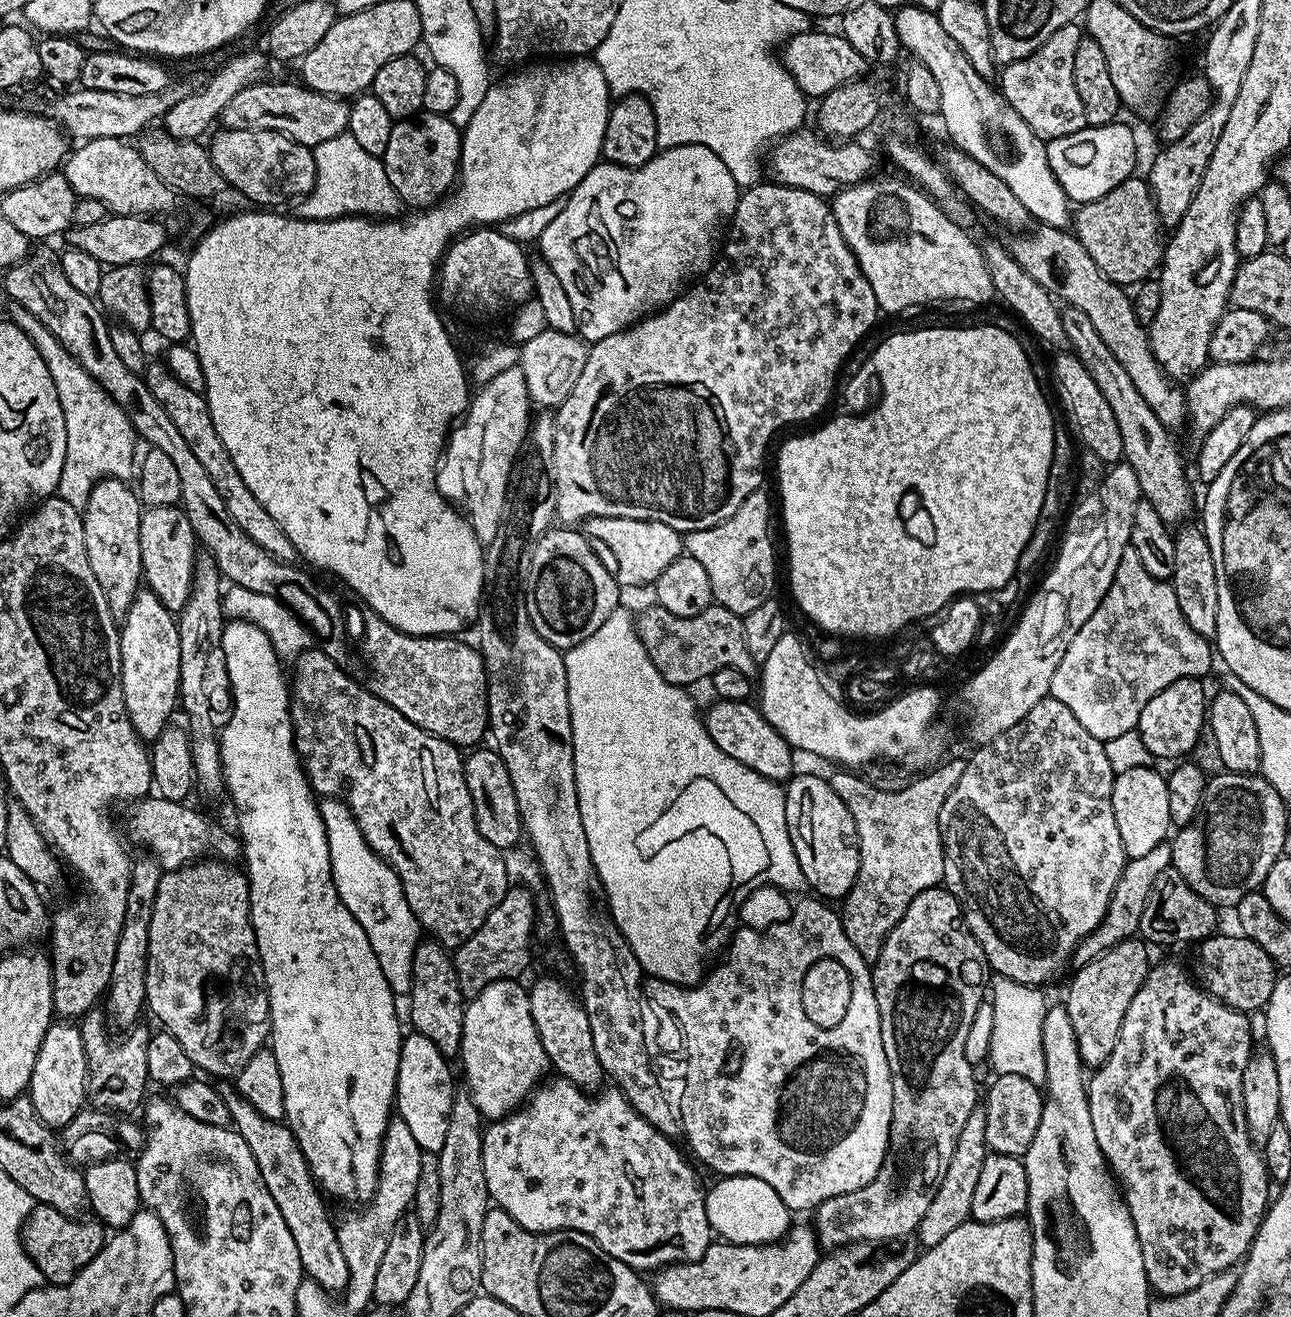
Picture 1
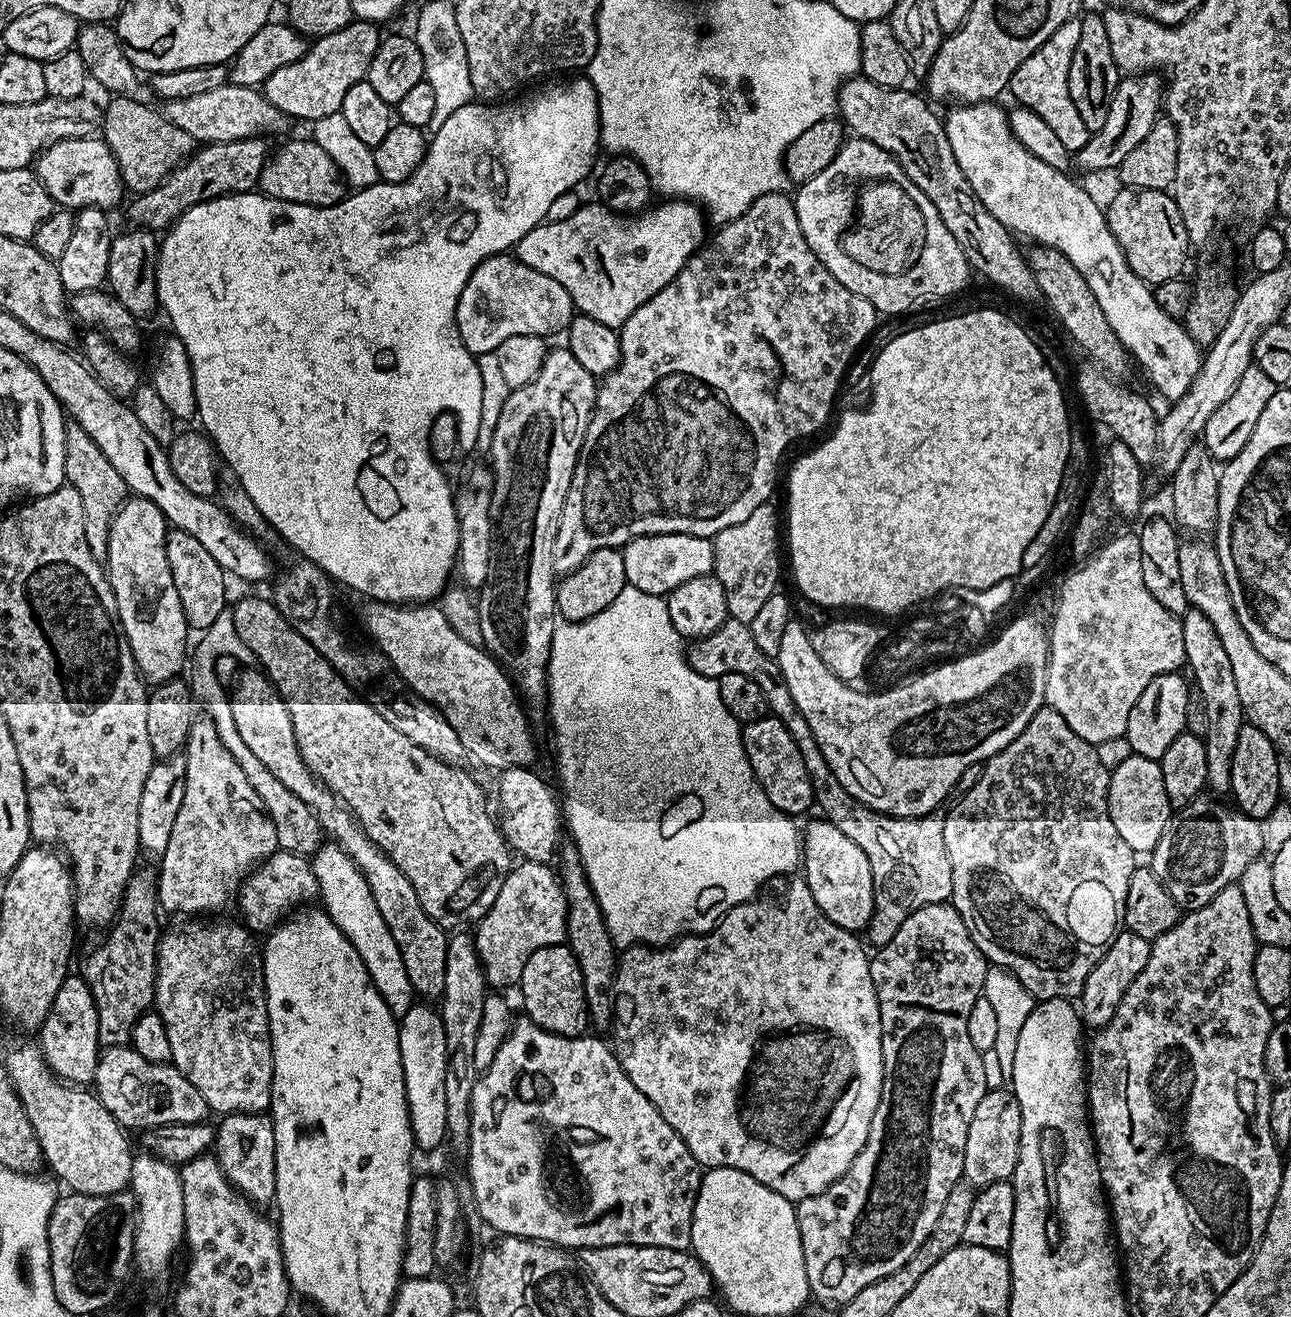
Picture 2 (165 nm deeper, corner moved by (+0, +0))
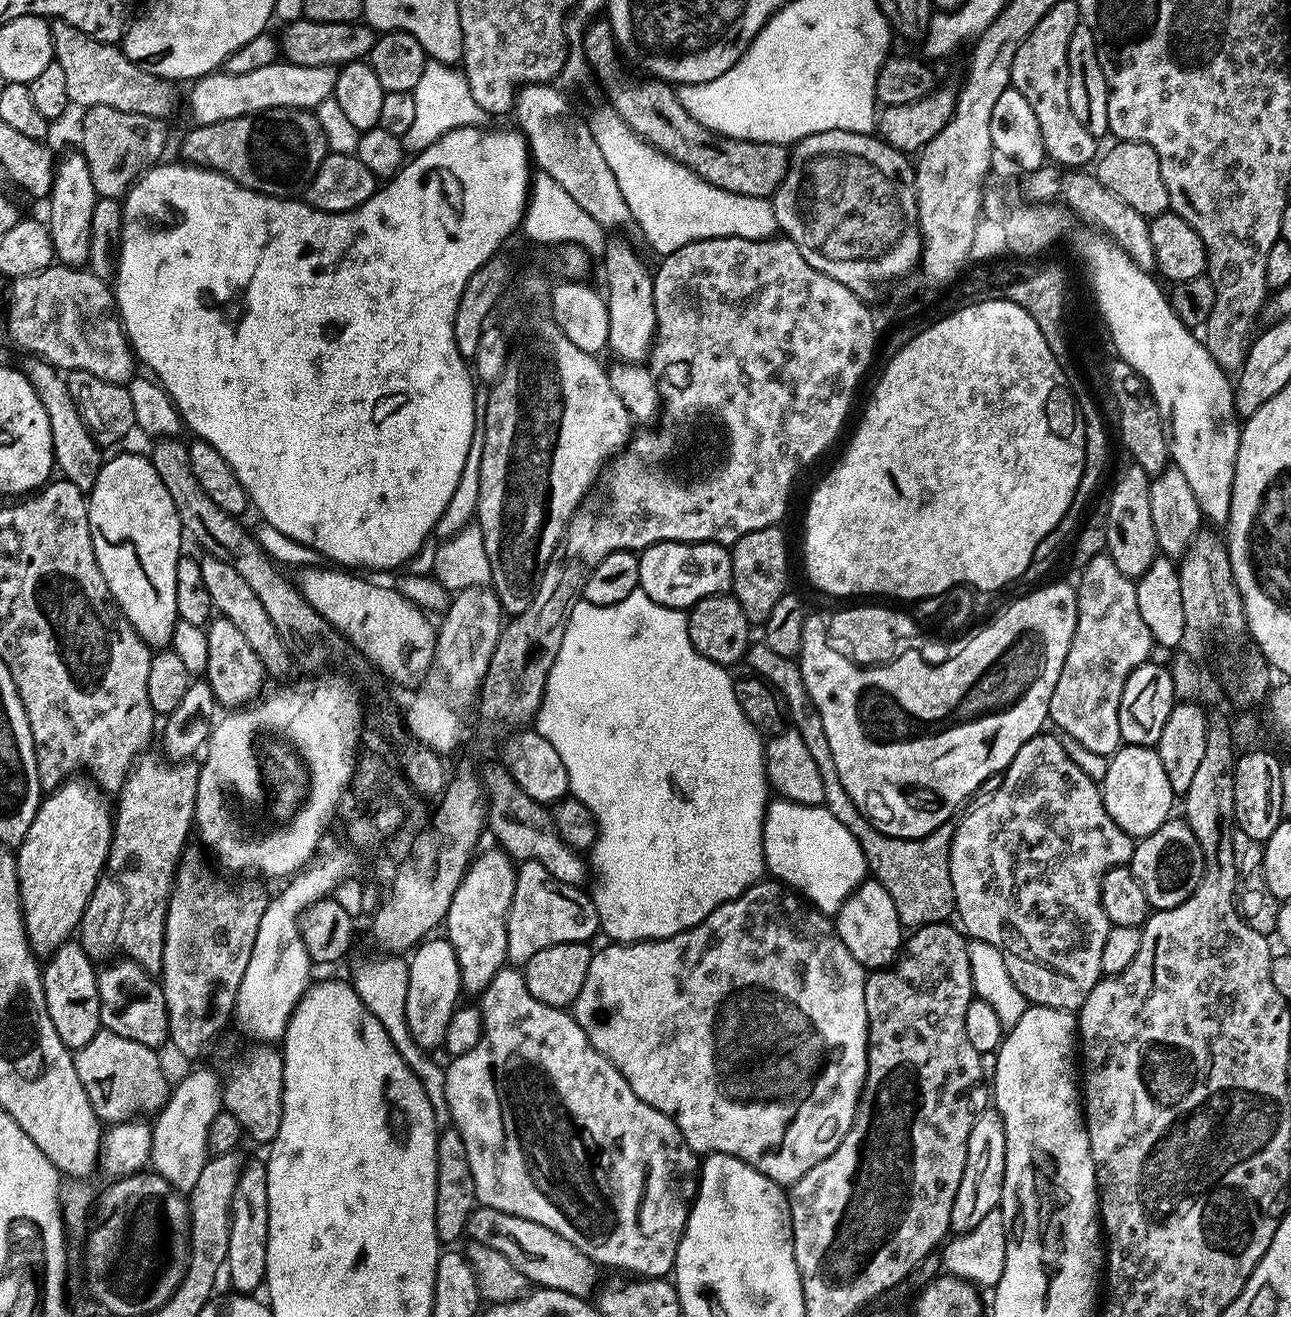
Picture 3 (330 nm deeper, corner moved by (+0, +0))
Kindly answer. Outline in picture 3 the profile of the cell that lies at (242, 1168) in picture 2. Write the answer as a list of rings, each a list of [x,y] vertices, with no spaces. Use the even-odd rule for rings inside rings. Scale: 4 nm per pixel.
[[[249,1159],[240,1172],[238,1186],[234,1186],[234,1198],[232,1199],[232,1213],[228,1219],[230,1222],[230,1246],[226,1246],[226,1280],[232,1283],[231,1291],[236,1294],[252,1294],[259,1289],[264,1282],[266,1274],[266,1242],[268,1241],[268,1227],[270,1226],[270,1214],[268,1213],[268,1170],[263,1163]]]

